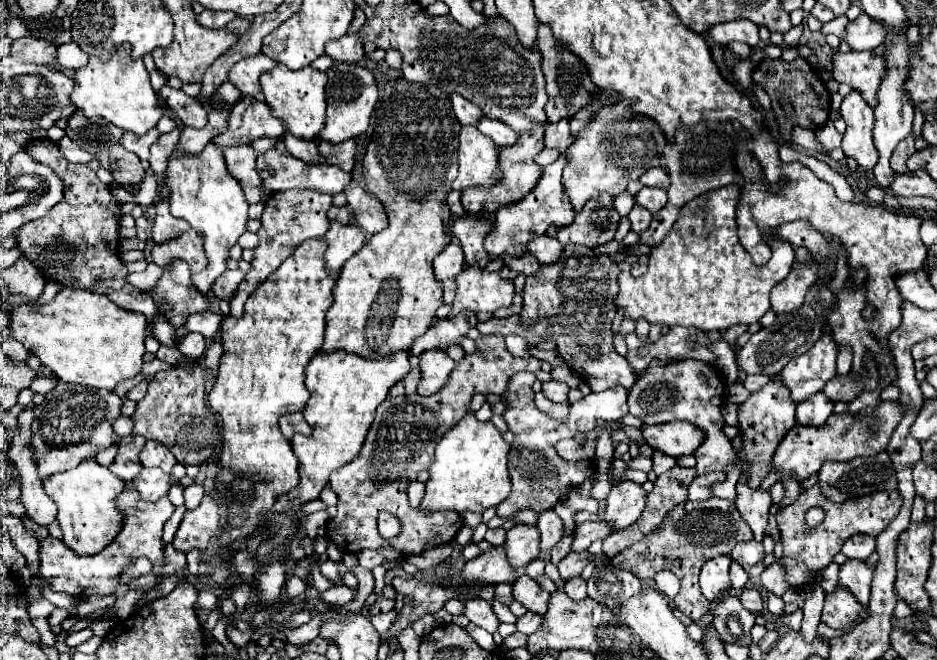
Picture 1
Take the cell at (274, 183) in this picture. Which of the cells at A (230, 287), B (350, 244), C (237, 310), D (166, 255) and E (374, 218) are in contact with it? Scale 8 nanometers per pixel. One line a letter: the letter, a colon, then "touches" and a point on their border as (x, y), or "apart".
A: apart
B: apart
C: touches (304, 188)
D: apart
E: touches (347, 186)

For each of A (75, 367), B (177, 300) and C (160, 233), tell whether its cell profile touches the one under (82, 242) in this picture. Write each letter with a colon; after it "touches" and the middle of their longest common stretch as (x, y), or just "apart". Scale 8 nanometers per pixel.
A: touches (110, 300)
B: touches (152, 299)
C: apart

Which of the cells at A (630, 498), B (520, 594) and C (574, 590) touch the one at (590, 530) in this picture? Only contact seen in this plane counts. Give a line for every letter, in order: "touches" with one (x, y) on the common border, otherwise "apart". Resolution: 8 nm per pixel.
A: touches (608, 524)
B: apart
C: apart

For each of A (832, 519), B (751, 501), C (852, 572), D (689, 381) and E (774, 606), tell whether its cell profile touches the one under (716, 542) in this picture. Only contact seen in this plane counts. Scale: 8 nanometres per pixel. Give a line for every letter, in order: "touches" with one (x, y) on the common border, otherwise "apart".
A: apart
B: touches (744, 519)
C: apart
D: touches (700, 499)
E: apart

